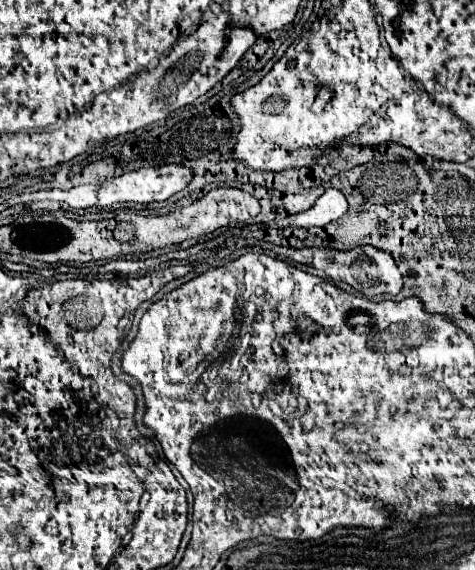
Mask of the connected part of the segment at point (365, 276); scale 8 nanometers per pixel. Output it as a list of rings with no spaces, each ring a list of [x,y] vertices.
[[[365,245],[365,247],[355,247],[351,251],[335,251],[331,247],[323,247],[323,249],[303,249],[303,251],[291,251],[291,259],[307,265],[307,267],[315,267],[327,273],[329,279],[333,281],[343,281],[347,285],[351,285],[355,291],[359,291],[361,295],[365,295],[367,299],[377,297],[377,295],[397,295],[403,287],[403,277],[393,261],[393,257],[389,253],[377,253],[375,247]]]

